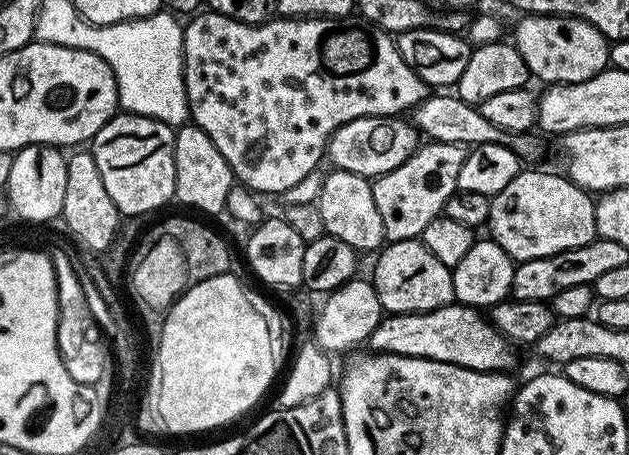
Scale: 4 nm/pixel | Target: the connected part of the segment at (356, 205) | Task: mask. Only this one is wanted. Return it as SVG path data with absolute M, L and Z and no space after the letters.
M340 170L330 171L330 176L326 175L321 182L321 193L317 195L315 209L321 215L321 224L326 233L335 238L343 238L347 246L356 248L358 253L376 253L378 249L386 243L385 231L383 230L383 218L379 218L379 210L375 207L375 194L372 183L366 177Z

